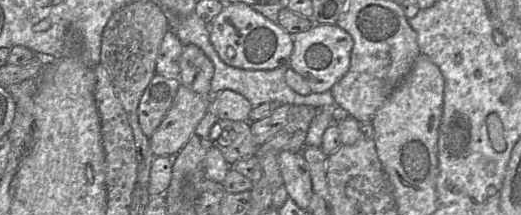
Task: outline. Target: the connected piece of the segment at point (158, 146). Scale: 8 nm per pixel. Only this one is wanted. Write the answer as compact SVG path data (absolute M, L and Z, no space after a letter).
M181 84L172 106L149 138L154 156L176 156L209 110L211 100L212 96L197 93Z

